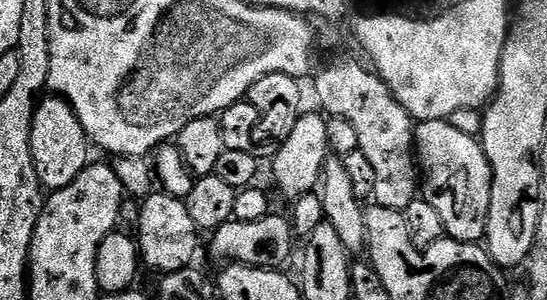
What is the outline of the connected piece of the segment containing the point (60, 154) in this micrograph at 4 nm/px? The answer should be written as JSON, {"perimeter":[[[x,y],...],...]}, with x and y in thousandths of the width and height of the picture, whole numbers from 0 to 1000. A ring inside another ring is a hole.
{"perimeter":[[[88,313],[75,330],[62,367],[62,400],[55,420],[55,500],[62,527],[62,567],[69,567],[75,627],[90,643],[128,620],[143,580],[161,557],[165,470],[150,433],[150,407],[133,380],[132,363],[101,313]]]}

